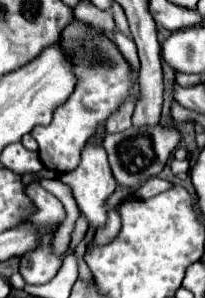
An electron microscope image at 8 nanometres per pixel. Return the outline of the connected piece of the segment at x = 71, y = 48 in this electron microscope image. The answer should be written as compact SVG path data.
M70 22L60 36L60 46L66 52L66 60L72 66L76 76L76 88L70 98L54 110L54 118L48 126L36 126L32 130L34 140L40 144L40 160L48 170L54 172L72 172L80 162L80 152L86 146L86 140L96 134L96 128L114 114L128 96L140 100L138 76L132 74L126 58L120 54L118 46L112 40L106 40L104 34L94 32L82 22Z

